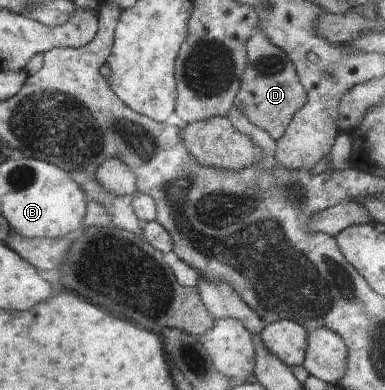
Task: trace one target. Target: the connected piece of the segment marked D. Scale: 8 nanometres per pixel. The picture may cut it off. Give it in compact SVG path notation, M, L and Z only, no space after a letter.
M262 31L250 38L251 41L246 41L247 63L241 74L235 105L251 123L265 130L277 142L285 133L292 117L305 105L308 95L285 51L271 43Z

